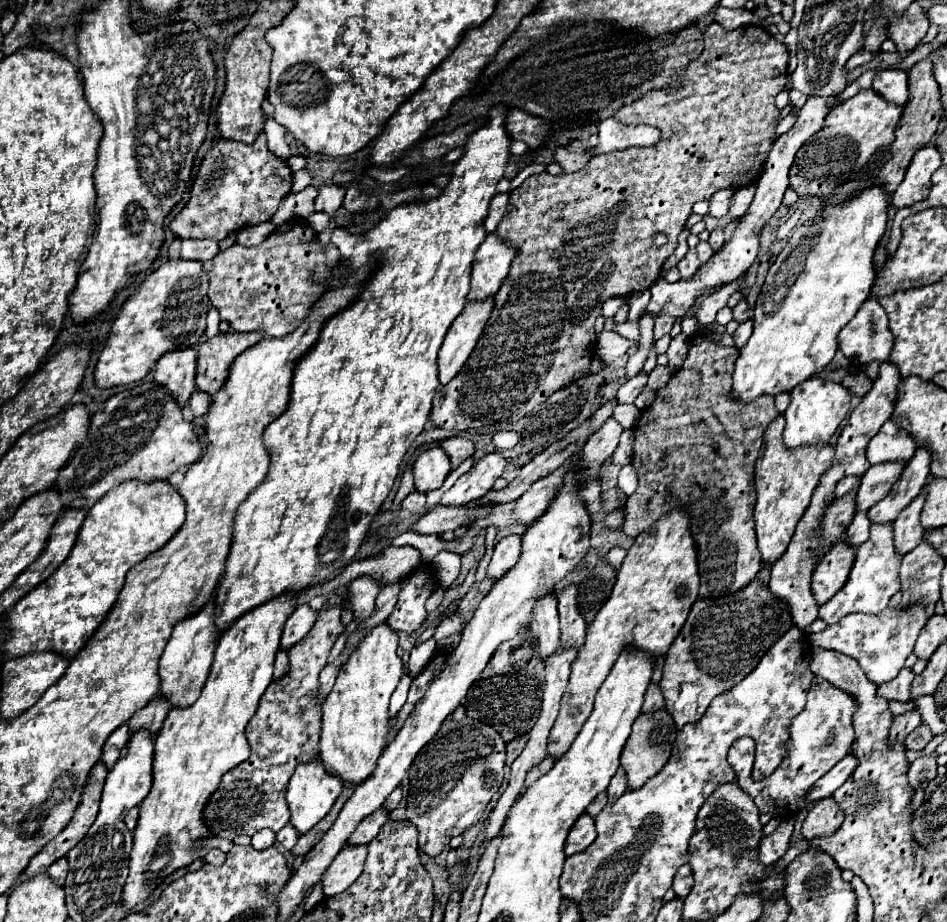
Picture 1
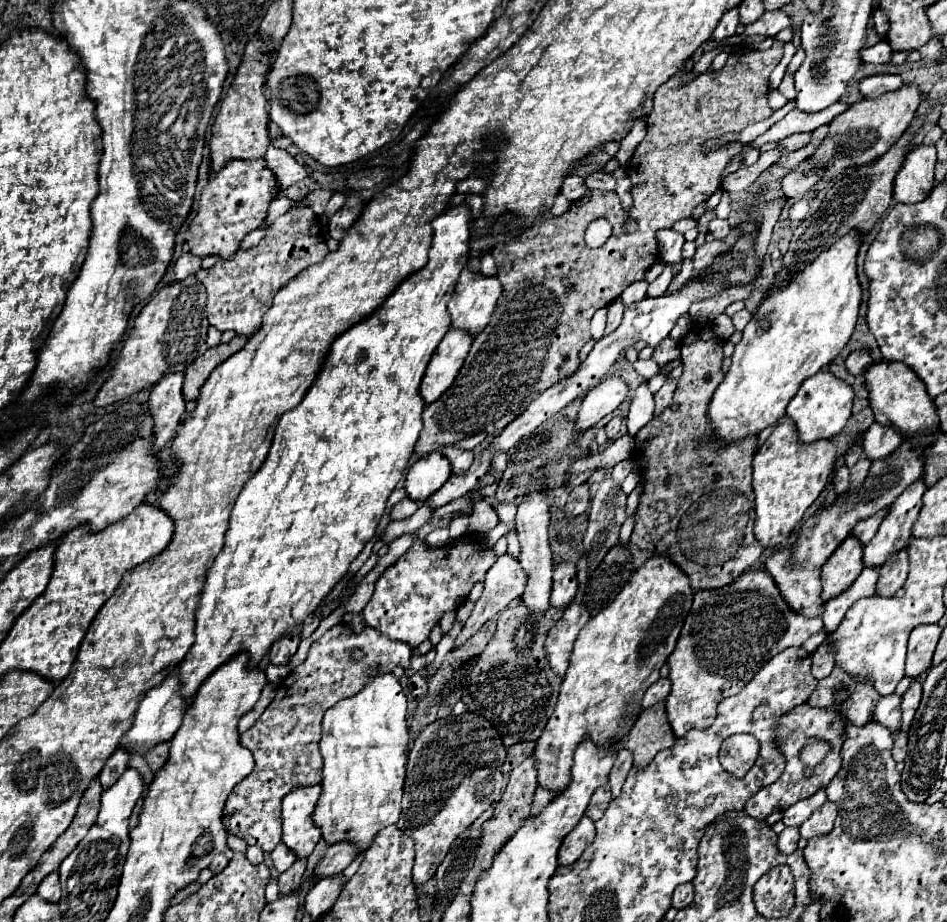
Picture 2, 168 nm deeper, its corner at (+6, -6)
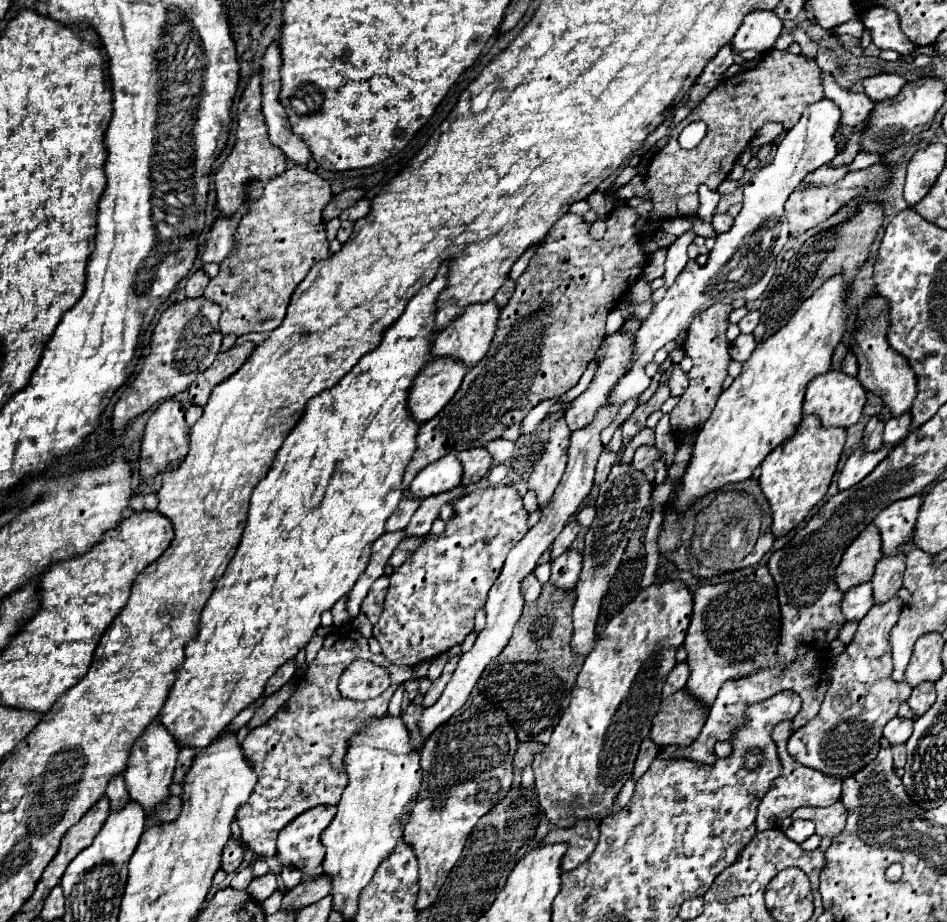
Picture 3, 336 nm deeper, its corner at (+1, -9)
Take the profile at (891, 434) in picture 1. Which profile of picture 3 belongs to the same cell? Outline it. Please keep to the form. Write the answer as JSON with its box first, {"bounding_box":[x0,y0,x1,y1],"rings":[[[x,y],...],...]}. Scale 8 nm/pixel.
{"bounding_box":[884,413,910,445],"rings":[[[902,413],[900,417],[892,417],[884,427],[884,441],[894,445],[894,443],[902,441],[902,437],[908,433],[908,429],[910,429],[910,413]]]}

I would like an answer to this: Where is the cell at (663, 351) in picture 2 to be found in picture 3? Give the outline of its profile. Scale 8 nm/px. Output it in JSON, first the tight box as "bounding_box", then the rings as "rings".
{"bounding_box":[670,365,688,397],"rings":[[[674,365],[672,367],[672,375],[670,375],[670,391],[672,391],[672,397],[680,397],[686,387],[688,387],[688,375],[680,369],[680,365]]]}

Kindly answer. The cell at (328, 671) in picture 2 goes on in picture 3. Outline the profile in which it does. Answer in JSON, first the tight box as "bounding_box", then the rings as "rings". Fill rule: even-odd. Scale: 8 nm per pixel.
{"bounding_box":[236,635,412,857],"rings":[[[328,635],[324,647],[304,673],[310,675],[298,685],[288,703],[280,707],[276,717],[266,725],[252,729],[242,743],[246,761],[250,761],[254,773],[258,773],[258,783],[250,799],[238,809],[236,821],[242,831],[242,841],[258,857],[276,855],[276,837],[280,829],[300,813],[316,805],[338,805],[342,791],[348,785],[348,773],[344,769],[348,741],[364,727],[364,721],[386,717],[394,691],[412,677],[406,665],[392,665],[384,655],[374,655],[368,649],[366,639],[362,647],[360,641],[348,635],[344,635],[344,639]],[[356,659],[376,661],[388,669],[392,683],[380,697],[370,701],[350,701],[340,695],[340,673]]]}

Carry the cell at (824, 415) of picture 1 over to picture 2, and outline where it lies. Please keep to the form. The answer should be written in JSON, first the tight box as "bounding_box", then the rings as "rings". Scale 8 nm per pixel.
{"bounding_box":[785,370,853,442],"rings":[[[821,370],[801,384],[797,394],[791,398],[785,414],[789,420],[795,422],[797,436],[801,442],[817,442],[817,440],[829,440],[843,430],[843,426],[851,416],[851,406],[853,406],[853,388],[847,382],[835,378],[829,370]]]}

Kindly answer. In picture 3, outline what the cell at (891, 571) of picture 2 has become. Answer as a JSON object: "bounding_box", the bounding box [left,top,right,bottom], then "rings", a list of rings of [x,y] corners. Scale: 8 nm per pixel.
{"bounding_box":[788,597,912,781],"rings":[[[894,597],[884,605],[874,605],[858,623],[852,643],[828,669],[832,685],[824,697],[820,713],[788,741],[788,751],[798,763],[844,781],[876,759],[882,745],[884,725],[896,717],[900,703],[908,701],[912,693],[910,683],[898,683],[890,677],[892,649],[888,643],[888,633],[896,625],[902,607],[904,603]]]}

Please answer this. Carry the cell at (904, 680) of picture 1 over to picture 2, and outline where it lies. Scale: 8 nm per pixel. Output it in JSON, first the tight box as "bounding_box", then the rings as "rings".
{"bounding_box":[875,694,901,732],"rings":[[[889,694],[889,696],[881,696],[877,706],[875,706],[875,720],[881,722],[883,726],[887,726],[889,730],[897,732],[899,730],[899,704],[901,704],[901,696],[899,694]]]}

